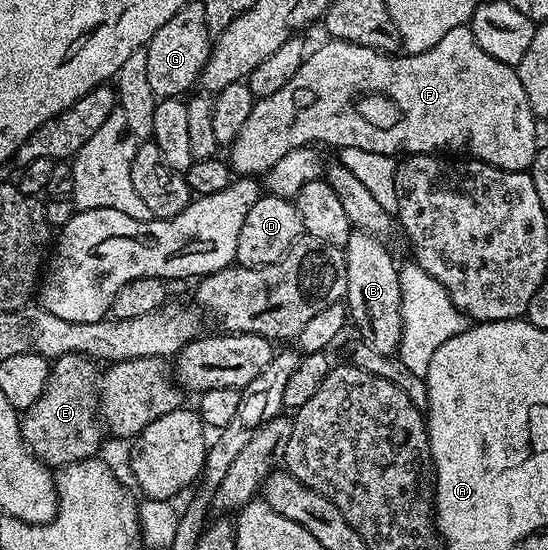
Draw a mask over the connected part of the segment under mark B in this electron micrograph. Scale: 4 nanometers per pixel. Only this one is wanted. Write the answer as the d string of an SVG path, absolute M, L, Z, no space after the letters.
M365 230L351 231L346 239L346 269L348 286L344 304L349 319L362 332L367 332L368 340L382 355L393 357L398 351L399 336L402 333L400 314L400 280L398 264L390 257L390 252L378 241L375 233Z

